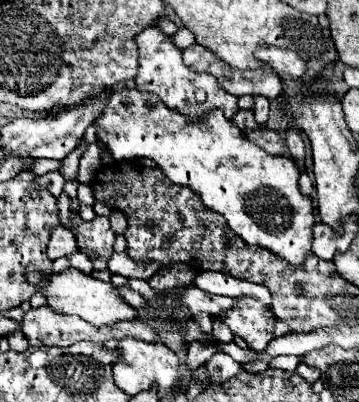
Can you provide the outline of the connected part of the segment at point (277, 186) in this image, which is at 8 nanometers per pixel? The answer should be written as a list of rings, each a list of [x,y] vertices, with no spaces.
[[[121,89],[111,91],[103,115],[93,121],[93,127],[97,129],[97,141],[113,151],[113,157],[117,161],[131,161],[141,157],[155,161],[171,183],[185,185],[193,193],[197,193],[203,205],[211,211],[221,213],[227,219],[229,227],[249,245],[265,247],[295,267],[303,265],[305,257],[311,253],[311,227],[315,225],[313,203],[309,197],[299,193],[299,169],[295,167],[293,159],[273,157],[265,153],[257,145],[247,141],[241,129],[237,129],[221,111],[209,113],[209,117],[201,123],[191,123],[187,117],[181,117],[181,113],[173,113],[171,109],[167,109],[163,101],[153,93]]]

